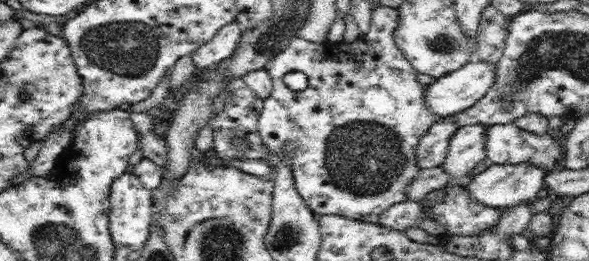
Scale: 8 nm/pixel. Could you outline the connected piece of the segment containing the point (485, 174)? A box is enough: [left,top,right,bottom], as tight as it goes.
[467,161,550,208]

